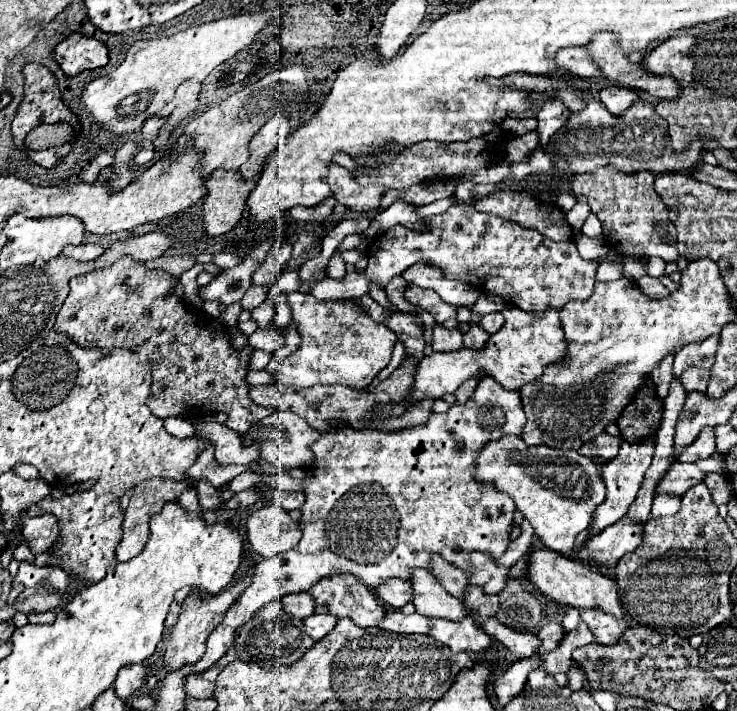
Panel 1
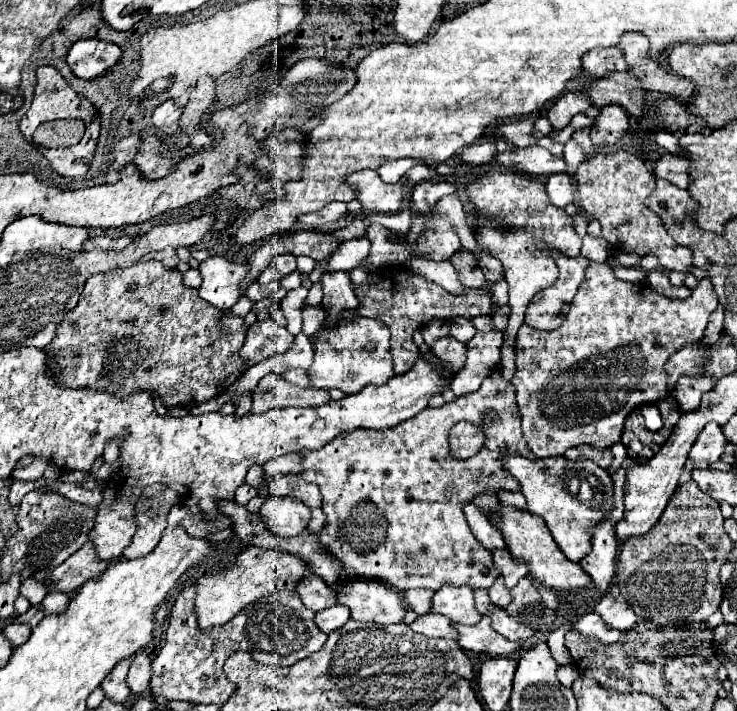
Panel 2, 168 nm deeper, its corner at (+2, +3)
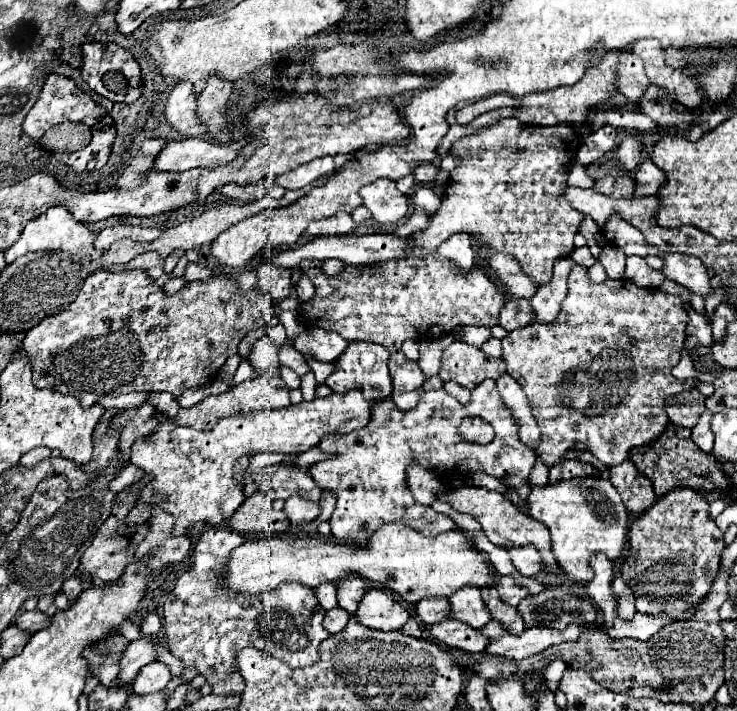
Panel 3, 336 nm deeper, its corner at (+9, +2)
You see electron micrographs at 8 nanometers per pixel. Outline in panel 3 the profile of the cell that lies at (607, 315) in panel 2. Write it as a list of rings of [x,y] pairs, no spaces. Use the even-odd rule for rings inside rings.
[[[575,265],[571,269],[571,273],[569,273],[569,293],[567,293],[567,297],[565,297],[565,301],[561,305],[561,311],[559,311],[557,319],[553,323],[549,323],[549,325],[531,323],[531,325],[525,325],[523,329],[513,329],[505,339],[501,339],[501,343],[503,343],[503,361],[507,365],[507,373],[525,391],[525,395],[529,399],[529,405],[531,405],[531,411],[533,411],[533,417],[535,417],[535,421],[537,421],[537,425],[541,429],[541,441],[539,441],[539,447],[535,449],[537,457],[547,467],[551,467],[551,465],[557,465],[559,459],[567,451],[575,449],[581,443],[581,445],[587,447],[587,451],[593,457],[597,457],[607,467],[613,467],[613,465],[619,465],[623,459],[627,459],[627,453],[629,453],[631,447],[645,445],[645,443],[653,441],[657,435],[661,435],[665,431],[665,425],[667,425],[667,413],[665,413],[667,397],[687,389],[687,385],[681,385],[681,381],[671,375],[671,369],[681,359],[681,351],[683,351],[683,345],[685,345],[685,339],[687,339],[687,323],[689,323],[689,317],[687,317],[687,311],[683,309],[683,301],[679,297],[671,297],[667,293],[661,293],[659,289],[643,289],[643,287],[631,285],[631,281],[627,281],[627,279],[621,279],[621,281],[611,281],[609,279],[609,281],[597,285],[597,283],[589,281],[587,267]]]

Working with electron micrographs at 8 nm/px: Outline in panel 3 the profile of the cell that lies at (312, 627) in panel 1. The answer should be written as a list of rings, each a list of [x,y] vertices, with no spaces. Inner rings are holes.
[[[335,607],[335,609],[331,609],[331,611],[327,611],[327,613],[325,613],[323,627],[325,627],[329,633],[339,633],[339,631],[347,625],[349,617],[351,617],[351,615],[349,615],[345,609]]]

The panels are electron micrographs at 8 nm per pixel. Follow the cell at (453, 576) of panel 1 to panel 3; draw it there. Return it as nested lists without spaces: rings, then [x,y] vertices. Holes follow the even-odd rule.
[[[489,585],[487,589],[481,589],[481,591],[483,591],[483,601],[491,613],[491,619],[499,621],[503,625],[503,629],[509,629],[509,633],[523,633],[525,631],[525,623],[523,623],[521,615],[517,613],[517,609],[503,603],[493,585]]]

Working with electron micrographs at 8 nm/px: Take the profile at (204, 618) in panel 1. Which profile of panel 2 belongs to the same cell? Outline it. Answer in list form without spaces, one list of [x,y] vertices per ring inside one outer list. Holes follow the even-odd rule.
[[[248,546],[236,556],[236,562],[232,566],[206,574],[198,580],[198,596],[196,596],[198,624],[202,630],[226,624],[246,604],[280,590],[294,590],[302,580],[306,580],[306,576],[310,576],[310,568],[302,558],[278,548],[264,550],[258,546]]]

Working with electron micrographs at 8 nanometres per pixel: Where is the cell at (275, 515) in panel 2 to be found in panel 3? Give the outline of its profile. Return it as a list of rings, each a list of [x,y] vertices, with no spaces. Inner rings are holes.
[[[293,495],[285,501],[283,511],[287,513],[287,517],[293,525],[303,525],[303,523],[311,523],[319,515],[321,509],[319,509],[317,503],[311,503],[311,501],[305,501],[299,495]]]

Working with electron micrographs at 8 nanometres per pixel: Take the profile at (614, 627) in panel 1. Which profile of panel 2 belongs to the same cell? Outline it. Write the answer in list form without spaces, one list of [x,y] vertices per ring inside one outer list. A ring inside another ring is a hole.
[[[612,586],[606,594],[606,598],[596,604],[596,612],[604,618],[604,622],[616,630],[630,630],[636,622],[638,616],[634,614],[632,606],[628,604],[628,600],[620,594],[620,590],[616,586]]]

